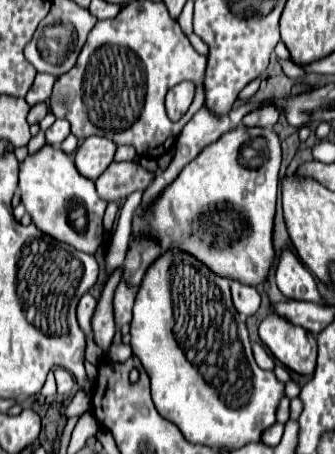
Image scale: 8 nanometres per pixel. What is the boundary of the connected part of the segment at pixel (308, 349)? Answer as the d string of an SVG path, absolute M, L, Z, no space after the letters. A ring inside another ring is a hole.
M269 314L259 326L259 338L289 370L313 374L317 358L317 340L309 330L285 322L279 314Z

